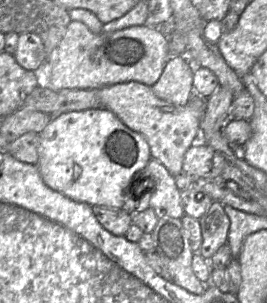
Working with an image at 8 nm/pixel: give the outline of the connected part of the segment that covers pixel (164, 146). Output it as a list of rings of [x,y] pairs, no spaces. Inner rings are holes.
[[[139,82],[105,86],[97,89],[96,93],[102,107],[112,111],[124,125],[145,138],[151,158],[159,161],[173,177],[183,173],[182,165],[187,150],[200,140],[200,123],[207,98],[194,95],[186,105],[174,105],[158,98],[151,87]]]

